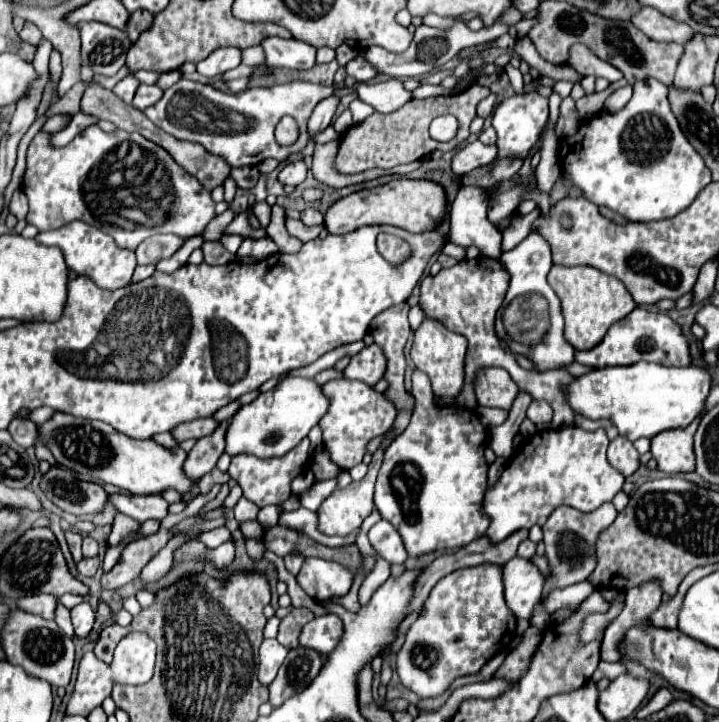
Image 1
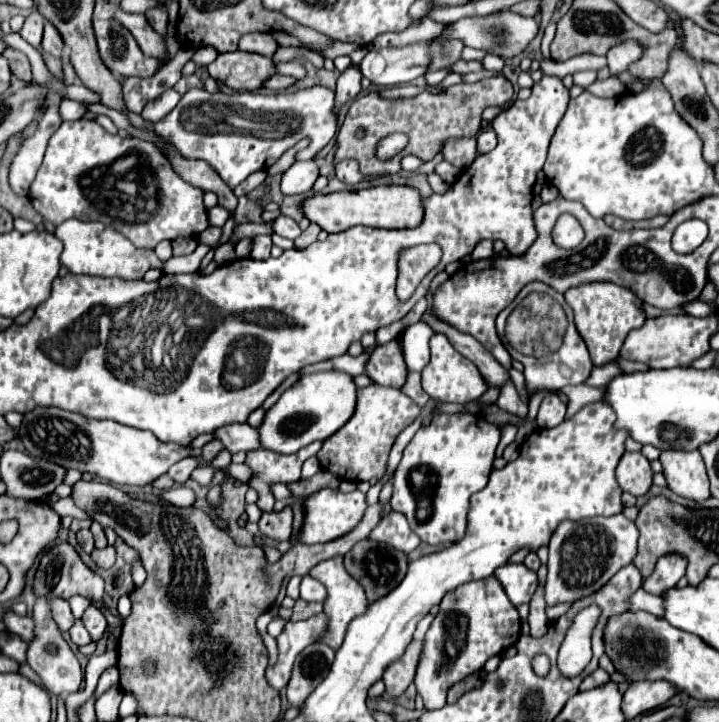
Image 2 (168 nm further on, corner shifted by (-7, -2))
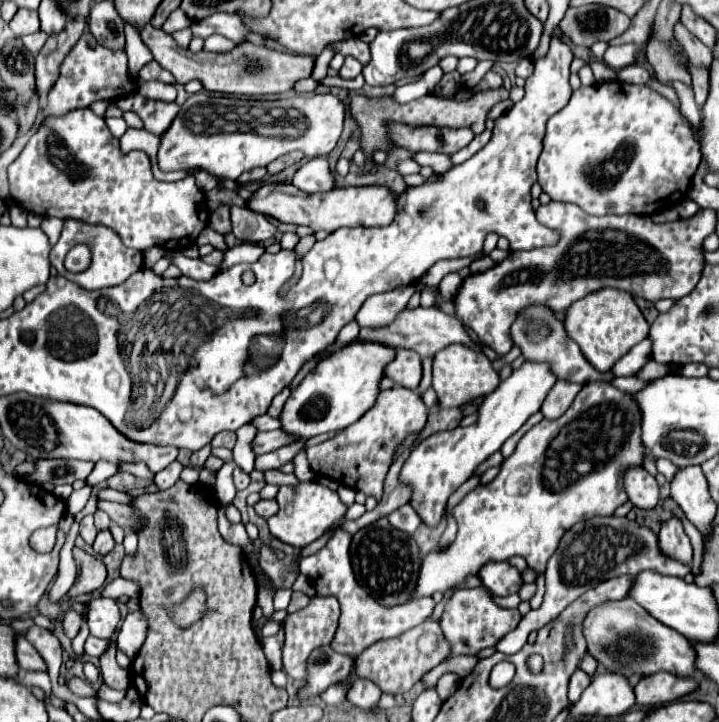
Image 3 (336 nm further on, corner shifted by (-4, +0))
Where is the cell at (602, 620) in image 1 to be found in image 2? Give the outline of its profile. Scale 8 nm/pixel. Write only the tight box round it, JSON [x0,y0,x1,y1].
[558,605,600,677]

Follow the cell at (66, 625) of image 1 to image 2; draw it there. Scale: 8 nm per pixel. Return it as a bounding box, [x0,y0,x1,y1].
[70,621,92,645]

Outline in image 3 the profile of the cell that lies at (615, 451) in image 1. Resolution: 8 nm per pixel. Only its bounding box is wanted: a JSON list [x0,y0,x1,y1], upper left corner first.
[623,465,659,509]

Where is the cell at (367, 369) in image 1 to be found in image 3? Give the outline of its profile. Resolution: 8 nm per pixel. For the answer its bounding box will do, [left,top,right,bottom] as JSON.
[385,347,421,391]

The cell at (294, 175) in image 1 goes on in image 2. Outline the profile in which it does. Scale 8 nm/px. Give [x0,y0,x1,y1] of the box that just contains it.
[280,161,318,195]

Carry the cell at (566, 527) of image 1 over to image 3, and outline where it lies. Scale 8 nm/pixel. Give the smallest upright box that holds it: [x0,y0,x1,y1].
[495,515,689,655]

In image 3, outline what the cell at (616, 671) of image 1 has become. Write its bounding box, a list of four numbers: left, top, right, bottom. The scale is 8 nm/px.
[569,669,591,701]

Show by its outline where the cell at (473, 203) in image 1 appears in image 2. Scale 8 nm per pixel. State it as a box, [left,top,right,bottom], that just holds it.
[472,241,494,261]

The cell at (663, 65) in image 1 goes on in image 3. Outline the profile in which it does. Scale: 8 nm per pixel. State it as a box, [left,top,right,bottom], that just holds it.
[559,5,631,47]

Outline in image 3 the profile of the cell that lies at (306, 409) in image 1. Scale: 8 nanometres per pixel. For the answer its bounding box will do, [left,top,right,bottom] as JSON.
[279,343,393,439]

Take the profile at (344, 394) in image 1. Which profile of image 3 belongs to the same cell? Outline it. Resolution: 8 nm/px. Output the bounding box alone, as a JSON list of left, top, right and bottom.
[307,387,429,499]

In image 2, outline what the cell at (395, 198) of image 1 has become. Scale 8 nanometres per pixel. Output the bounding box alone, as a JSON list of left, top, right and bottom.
[300,185,422,233]

